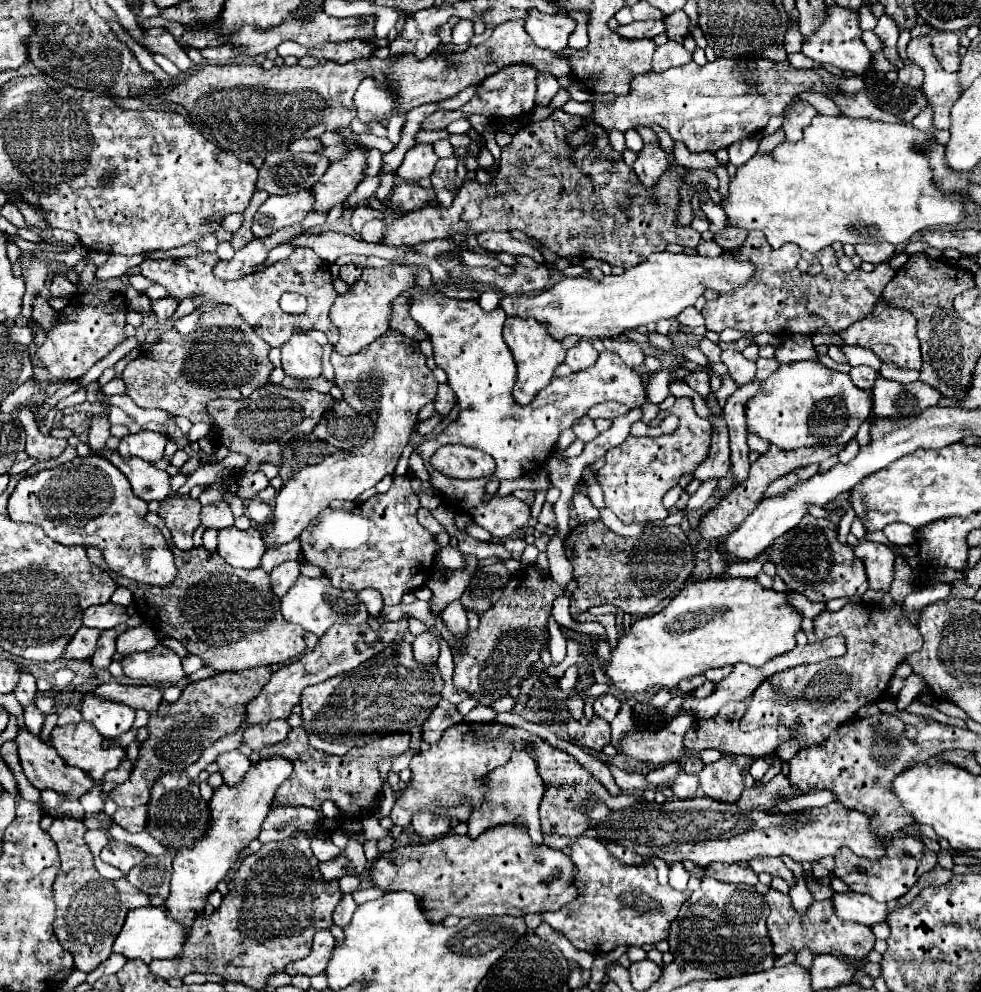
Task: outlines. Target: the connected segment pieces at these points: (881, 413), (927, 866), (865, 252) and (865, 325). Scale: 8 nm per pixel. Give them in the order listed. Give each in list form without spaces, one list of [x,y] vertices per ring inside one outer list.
[[[878,374],[876,384],[872,388],[872,416],[870,420],[874,422],[876,418],[900,418],[900,416],[918,416],[926,408],[932,408],[940,402],[940,392],[936,388],[924,384],[924,382],[914,382],[914,386],[900,384],[896,380],[882,378]]]
[[[912,836],[890,838],[888,856],[884,856],[884,860],[878,860],[876,864],[856,858],[856,856],[852,856],[852,852],[840,852],[840,856],[836,856],[834,860],[836,860],[834,874],[838,878],[842,878],[856,892],[868,894],[876,902],[884,902],[884,904],[890,900],[902,898],[918,882],[918,876],[922,876],[924,872],[930,872],[938,866],[936,854],[930,852],[922,842],[918,842]]]
[[[878,242],[878,244],[858,244],[856,246],[856,254],[864,260],[864,262],[872,262],[872,264],[880,264],[880,262],[890,262],[894,256],[896,248],[888,242]]]
[[[882,298],[878,300],[878,304],[874,306],[870,316],[866,316],[864,320],[858,320],[850,328],[842,330],[838,336],[846,344],[872,350],[880,358],[882,364],[896,364],[898,368],[904,368],[904,370],[920,370],[920,366],[922,366],[920,340],[916,336],[916,318],[912,316],[912,312],[906,312],[904,308],[890,306]]]

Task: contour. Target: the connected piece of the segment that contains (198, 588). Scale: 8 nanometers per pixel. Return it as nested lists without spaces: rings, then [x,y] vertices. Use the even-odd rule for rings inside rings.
[[[204,546],[192,550],[172,548],[172,552],[176,556],[178,576],[166,588],[140,586],[136,580],[110,572],[116,584],[132,590],[144,624],[154,630],[164,630],[170,638],[182,642],[190,654],[198,654],[208,666],[220,672],[288,664],[304,654],[304,630],[284,620],[280,598],[272,592],[268,596],[270,576],[262,568],[232,568]]]

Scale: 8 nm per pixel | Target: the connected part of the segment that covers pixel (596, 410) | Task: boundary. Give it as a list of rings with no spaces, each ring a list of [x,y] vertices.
[[[604,402],[604,404],[592,406],[592,408],[588,410],[588,416],[590,416],[592,420],[596,420],[596,418],[608,418],[608,420],[612,420],[612,418],[622,416],[622,414],[626,414],[626,412],[628,412],[628,408],[624,408],[624,406],[618,404],[618,402]]]

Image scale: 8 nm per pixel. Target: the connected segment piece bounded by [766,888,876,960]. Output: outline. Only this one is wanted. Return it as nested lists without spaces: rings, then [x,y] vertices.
[[[770,888],[766,892],[766,902],[770,906],[770,916],[768,916],[768,932],[772,936],[772,944],[776,946],[776,956],[786,954],[788,950],[800,952],[804,946],[808,946],[814,954],[830,954],[830,950],[836,950],[852,960],[864,960],[868,952],[874,948],[874,934],[870,926],[858,924],[858,922],[846,922],[836,916],[832,900],[814,900],[806,914],[796,912],[792,906],[790,894],[780,892],[776,888]]]

